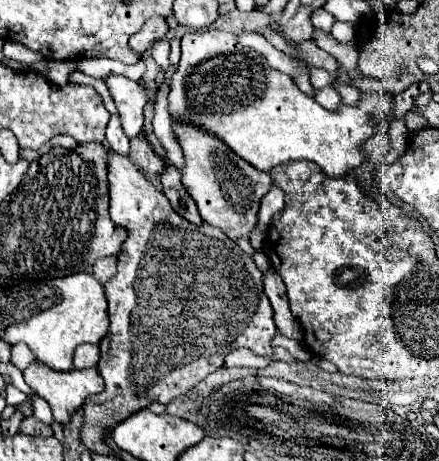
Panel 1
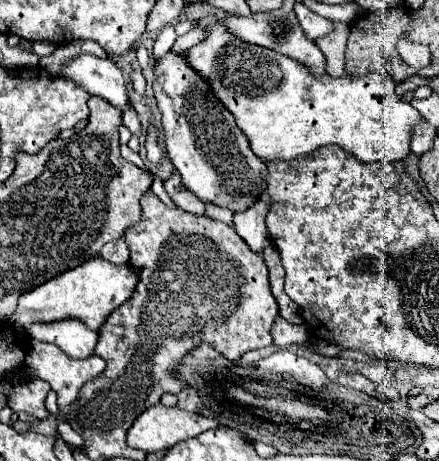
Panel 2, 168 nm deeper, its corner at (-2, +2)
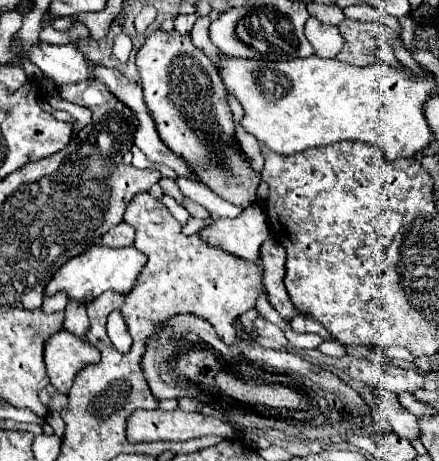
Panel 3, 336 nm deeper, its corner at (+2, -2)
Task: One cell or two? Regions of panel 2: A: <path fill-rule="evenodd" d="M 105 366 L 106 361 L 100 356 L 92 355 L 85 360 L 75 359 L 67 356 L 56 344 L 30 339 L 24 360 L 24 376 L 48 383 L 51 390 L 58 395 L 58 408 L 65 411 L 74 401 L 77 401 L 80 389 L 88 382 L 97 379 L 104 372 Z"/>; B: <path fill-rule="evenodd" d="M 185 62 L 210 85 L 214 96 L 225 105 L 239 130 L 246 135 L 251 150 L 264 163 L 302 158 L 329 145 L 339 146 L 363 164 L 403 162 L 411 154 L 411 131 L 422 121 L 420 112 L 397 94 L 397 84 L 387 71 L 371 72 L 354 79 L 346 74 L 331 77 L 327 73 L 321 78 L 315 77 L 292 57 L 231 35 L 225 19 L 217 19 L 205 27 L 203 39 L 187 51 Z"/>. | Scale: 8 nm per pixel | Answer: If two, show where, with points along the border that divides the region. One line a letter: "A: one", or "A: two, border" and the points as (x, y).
A: one
B: one

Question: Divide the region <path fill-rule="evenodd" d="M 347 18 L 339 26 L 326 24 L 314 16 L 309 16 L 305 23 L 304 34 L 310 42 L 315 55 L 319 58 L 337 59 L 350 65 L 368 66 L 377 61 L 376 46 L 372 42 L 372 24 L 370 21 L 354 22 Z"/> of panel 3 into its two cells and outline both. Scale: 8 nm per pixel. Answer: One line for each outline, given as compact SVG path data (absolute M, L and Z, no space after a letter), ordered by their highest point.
M314 16L306 20L304 34L319 58L337 59L345 43L339 26L326 24Z
M347 18L339 25L345 43L337 60L359 67L368 66L377 61L377 48L372 42L372 24L370 21L354 21Z

